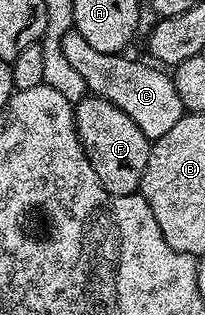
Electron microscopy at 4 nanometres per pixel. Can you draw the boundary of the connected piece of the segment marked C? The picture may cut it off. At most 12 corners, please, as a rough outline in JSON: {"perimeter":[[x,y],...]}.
{"perimeter":[[74,29],[60,48],[87,91],[147,138],[185,113],[173,77],[104,55]]}

